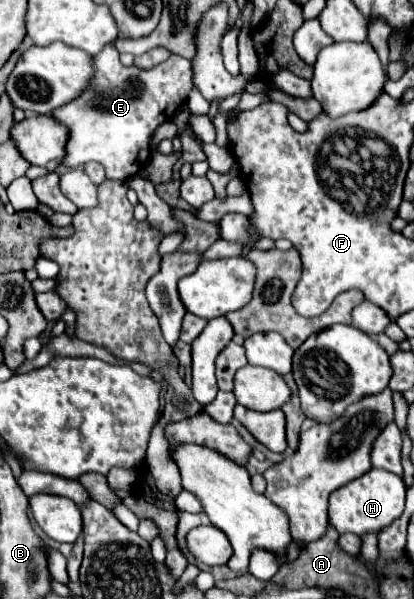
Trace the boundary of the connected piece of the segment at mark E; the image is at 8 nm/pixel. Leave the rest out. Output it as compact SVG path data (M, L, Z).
M105 45L103 51L93 57L93 79L89 81L89 87L85 87L73 103L57 107L57 111L51 113L53 119L67 127L69 139L63 165L75 169L95 161L105 167L107 179L125 181L127 177L137 175L149 161L153 131L173 117L187 101L191 89L191 63L185 57L171 55L153 69L139 69L135 65L125 67L119 61L115 45Z

